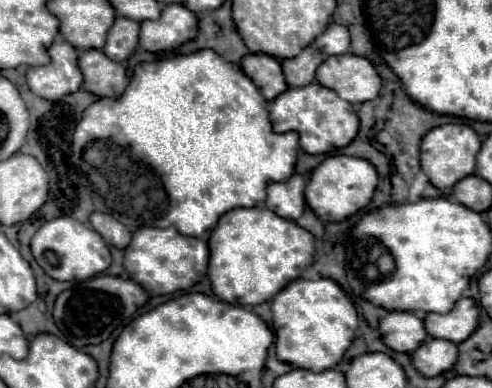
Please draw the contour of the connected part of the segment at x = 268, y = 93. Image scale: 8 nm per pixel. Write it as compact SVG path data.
M246 54L242 58L242 70L258 86L260 94L266 100L274 100L274 96L282 94L288 88L282 68L280 68L280 62L272 56Z

